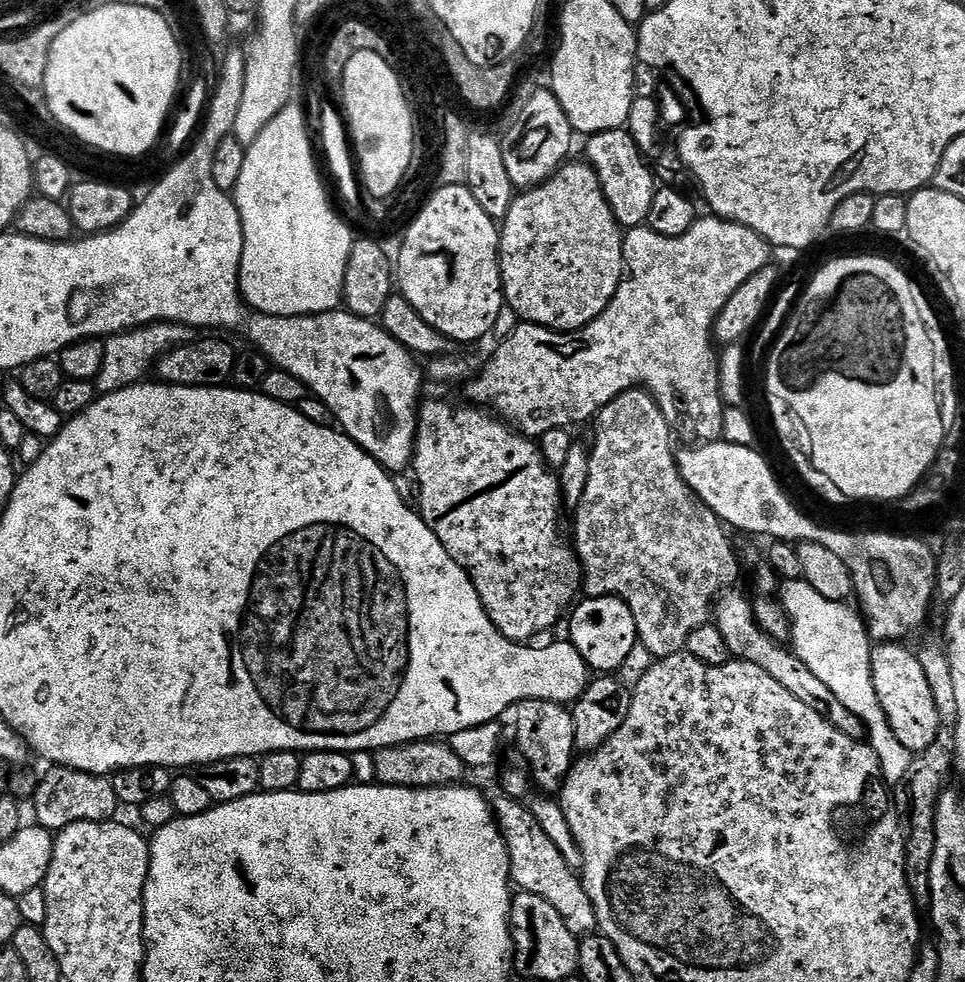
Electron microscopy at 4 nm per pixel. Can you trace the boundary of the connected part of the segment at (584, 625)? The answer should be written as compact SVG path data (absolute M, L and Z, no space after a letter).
M594 596L582 600L571 609L567 617L567 639L588 663L593 673L615 673L617 671L615 668L622 667L627 662L628 655L638 648L634 614L625 600L619 600L616 596Z

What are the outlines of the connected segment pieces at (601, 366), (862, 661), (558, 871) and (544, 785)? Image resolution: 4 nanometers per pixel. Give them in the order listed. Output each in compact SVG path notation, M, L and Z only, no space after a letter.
M711 214L705 216L705 220L704 217L697 219L696 223L690 226L690 230L681 236L663 236L647 226L627 229L624 232L624 267L626 275L620 281L618 290L611 302L606 306L606 310L602 310L600 317L597 320L590 321L585 328L580 329L578 334L551 332L548 328L543 328L537 324L517 323L514 334L510 334L505 340L499 341L495 345L497 347L496 353L489 358L488 365L480 372L480 377L478 377L478 372L475 378L467 381L468 396L472 399L469 401L476 406L487 406L489 409L496 408L492 410L499 419L507 422L511 427L519 430L529 438L539 438L542 434L546 434L548 430L571 429L572 424L584 424L588 419L589 423L593 418L599 416L600 411L606 405L614 402L614 398L618 398L624 392L629 392L632 388L643 388L645 392L649 392L656 399L673 433L685 432L686 435L693 436L696 439L693 441L696 442L719 441L724 435L726 405L720 392L720 360L718 359L717 345L714 343L716 315L723 310L726 302L730 302L730 298L734 294L734 290L738 290L738 286L742 286L750 277L758 274L758 270L769 267L768 252L770 253L770 245L767 240L764 240L758 234L754 234L754 230L750 230L746 226L735 224L729 220L721 220Z
M803 578L783 581L778 588L778 599L790 621L791 651L795 652L799 660L806 662L806 666L810 666L810 670L814 670L814 675L821 682L830 686L830 690L838 698L838 702L842 702L842 706L846 706L846 710L850 710L850 714L854 714L859 720L865 722L878 720L880 724L874 725L873 728L871 725L867 729L867 739L871 743L874 754L878 754L880 765L884 771L884 779L892 786L903 785L914 754L910 750L906 750L906 746L902 746L902 742L898 742L898 738L894 738L894 730L888 723L880 722L884 720L884 711L878 702L878 694L874 690L874 678L872 677L874 644L868 635L868 627L863 615L855 607L853 607L854 609L848 608L852 606L847 603L839 604L830 602L830 598L822 598L822 594L818 594L818 590L814 590L814 586L807 584Z
M505 794L498 796L497 800L491 801L492 814L508 847L513 885L519 891L529 892L550 902L550 906L558 910L562 922L566 922L566 926L577 938L595 933L597 926L594 906L586 894L584 881L578 875L577 869L571 868L566 859L562 858L558 847L554 846L549 835L542 830L527 803Z
M523 700L512 705L511 716L516 748L520 751L521 758L528 763L526 772L531 783L536 788L540 787L541 793L559 793L578 752L574 742L574 718L571 711L565 705L549 700Z

